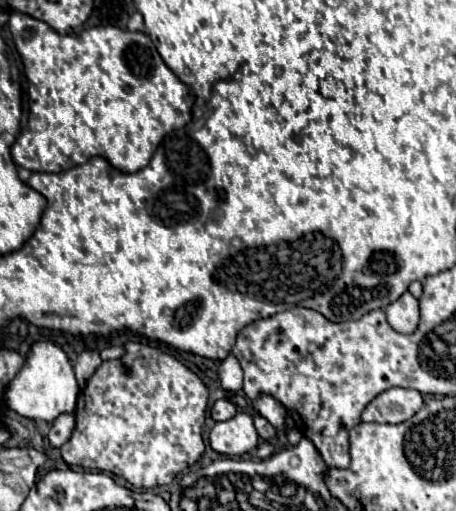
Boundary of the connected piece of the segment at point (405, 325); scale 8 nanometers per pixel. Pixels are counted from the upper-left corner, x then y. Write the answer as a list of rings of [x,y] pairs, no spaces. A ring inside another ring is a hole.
[[[407,291],[403,293],[393,305],[385,307],[385,315],[389,325],[399,333],[413,333],[419,323],[419,303],[417,299]]]

